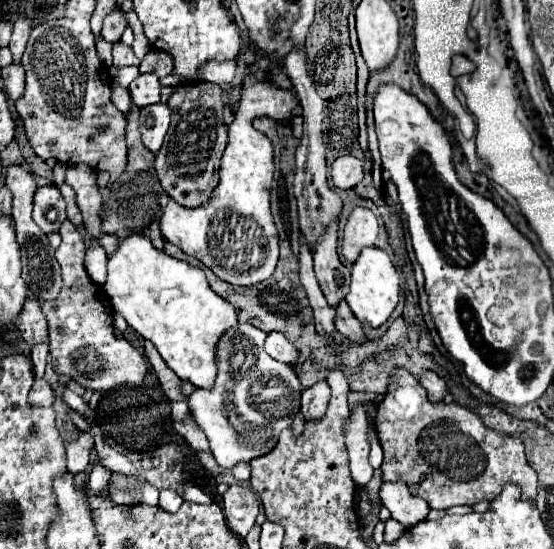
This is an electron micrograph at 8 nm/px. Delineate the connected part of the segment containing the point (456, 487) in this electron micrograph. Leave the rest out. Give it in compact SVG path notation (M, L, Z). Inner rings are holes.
M394 368L390 372L388 390L378 404L376 412L376 430L380 444L384 448L384 462L380 466L382 480L386 482L404 482L410 494L428 502L430 508L452 508L458 504L474 506L480 500L494 500L506 482L514 482L522 490L522 500L536 500L536 474L526 462L524 444L520 438L494 432L482 424L482 420L462 408L456 402L430 402L426 390L418 380L404 368Z

